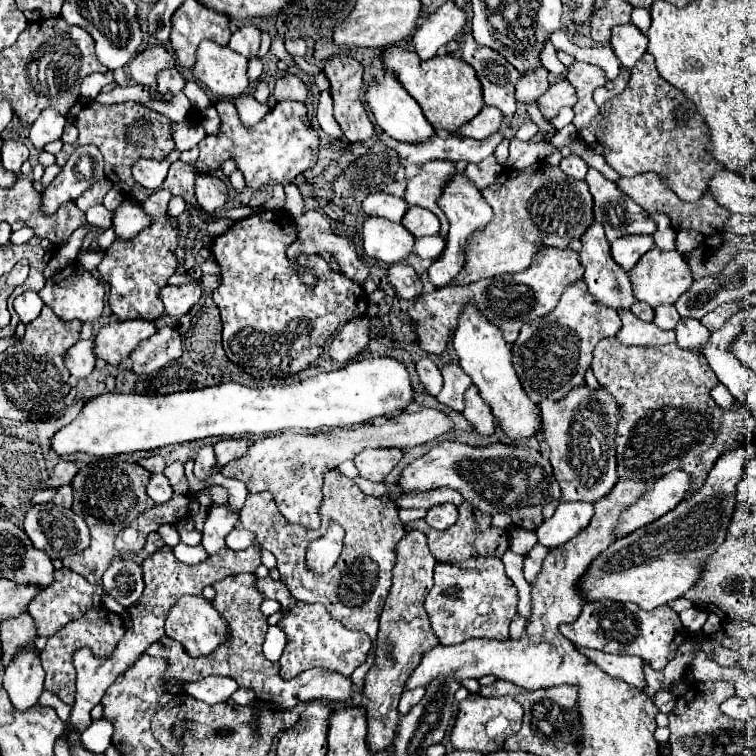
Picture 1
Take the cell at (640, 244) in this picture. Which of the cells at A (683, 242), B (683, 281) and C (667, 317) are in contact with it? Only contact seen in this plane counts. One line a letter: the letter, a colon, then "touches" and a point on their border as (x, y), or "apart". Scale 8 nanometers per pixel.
A: apart
B: touches (640, 257)
C: apart

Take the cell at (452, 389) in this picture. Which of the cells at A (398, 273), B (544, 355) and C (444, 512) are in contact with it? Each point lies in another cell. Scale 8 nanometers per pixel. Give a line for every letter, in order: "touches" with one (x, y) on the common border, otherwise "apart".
A: apart
B: apart
C: apart

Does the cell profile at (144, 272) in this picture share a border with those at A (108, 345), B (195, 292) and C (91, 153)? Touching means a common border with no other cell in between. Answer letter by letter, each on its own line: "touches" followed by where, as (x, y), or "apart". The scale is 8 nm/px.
A: touches (134, 318)
B: touches (160, 299)
C: apart

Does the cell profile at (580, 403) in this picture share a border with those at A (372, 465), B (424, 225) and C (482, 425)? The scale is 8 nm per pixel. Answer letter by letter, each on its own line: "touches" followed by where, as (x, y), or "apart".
A: apart
B: apart
C: apart

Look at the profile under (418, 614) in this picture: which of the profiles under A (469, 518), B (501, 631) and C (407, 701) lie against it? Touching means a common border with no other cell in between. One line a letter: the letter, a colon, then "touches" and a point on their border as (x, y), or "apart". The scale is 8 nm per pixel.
A: touches (426, 540)
B: touches (424, 607)
C: touches (398, 703)

